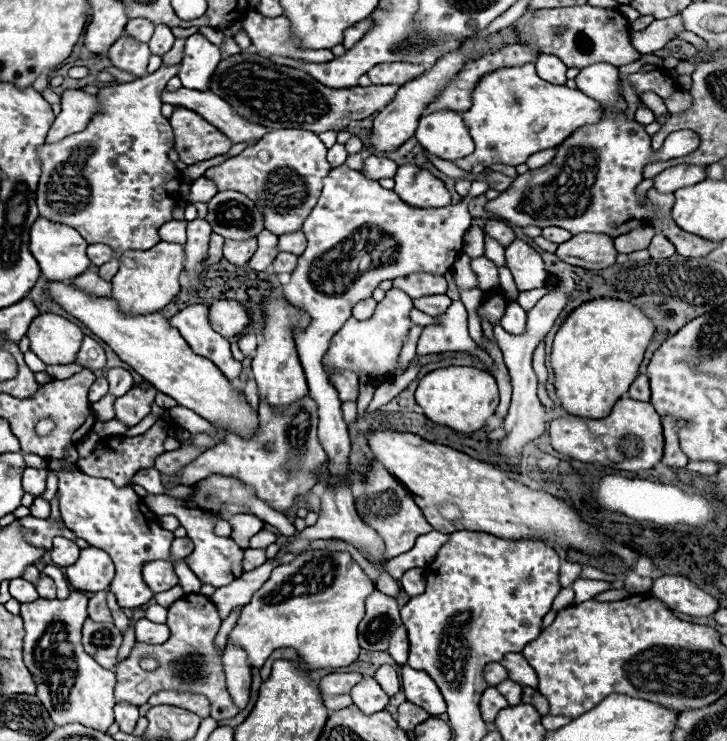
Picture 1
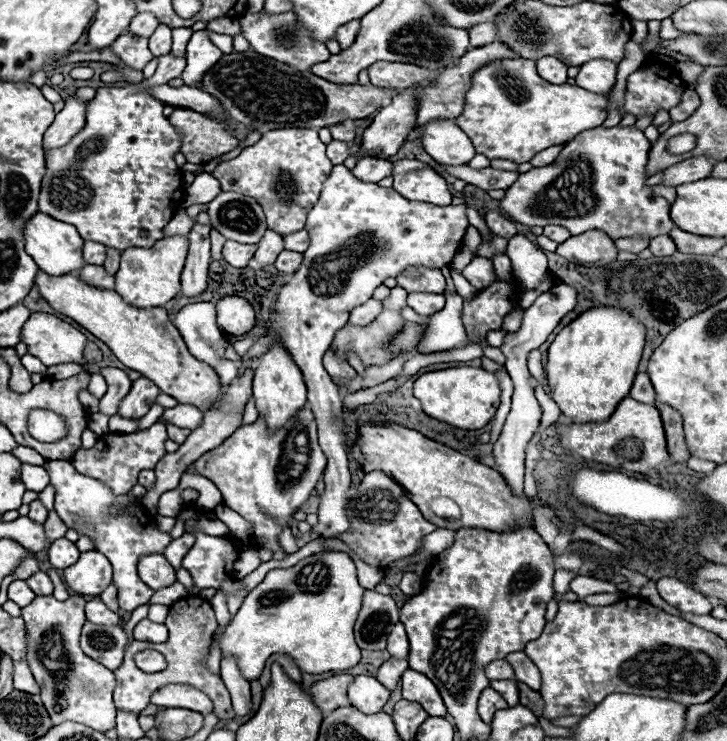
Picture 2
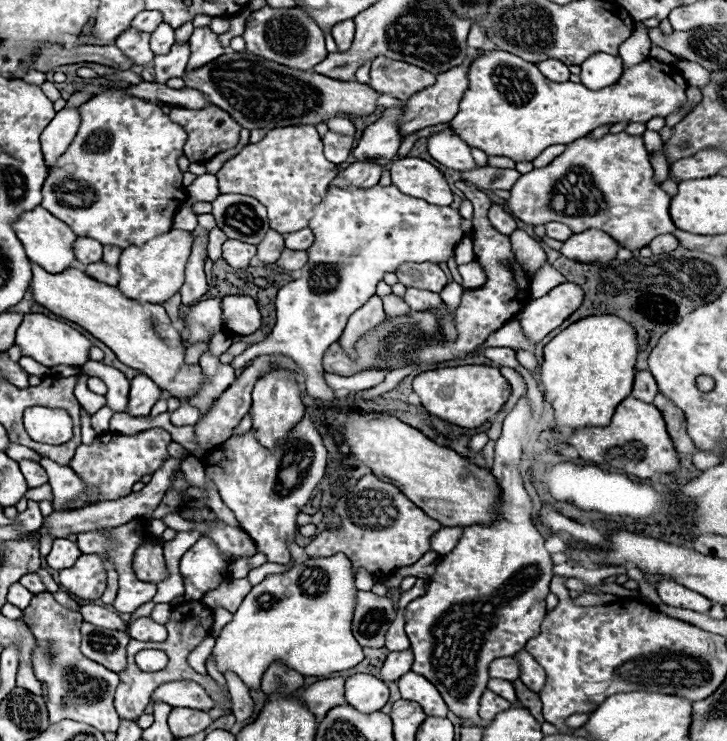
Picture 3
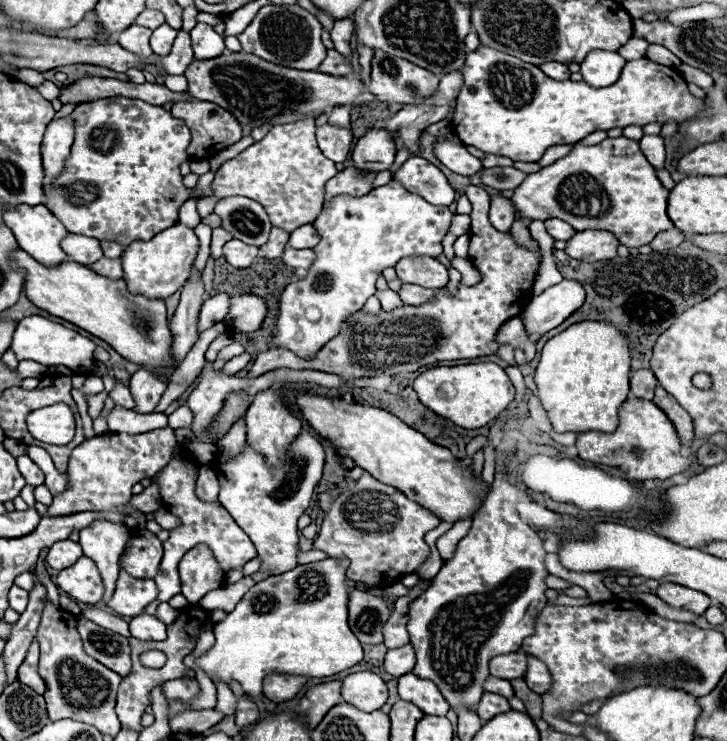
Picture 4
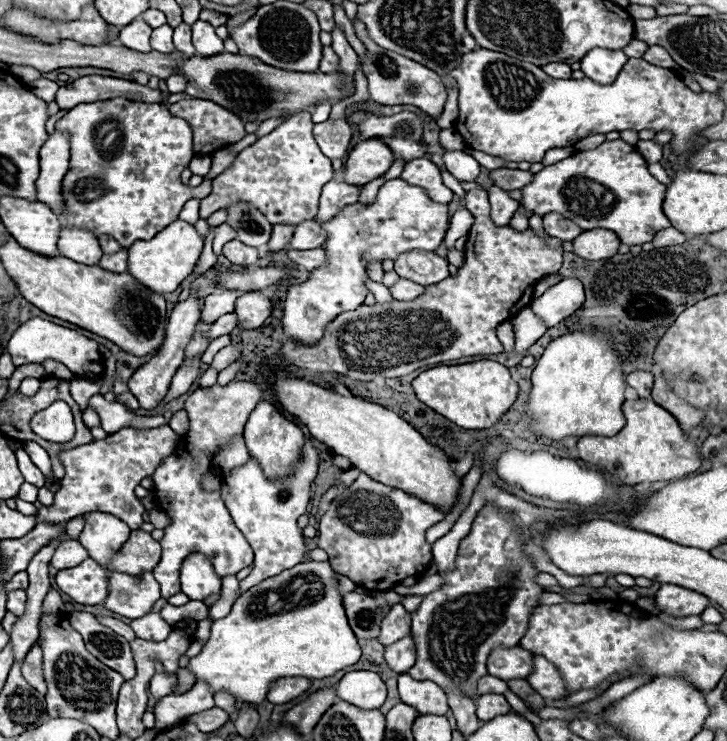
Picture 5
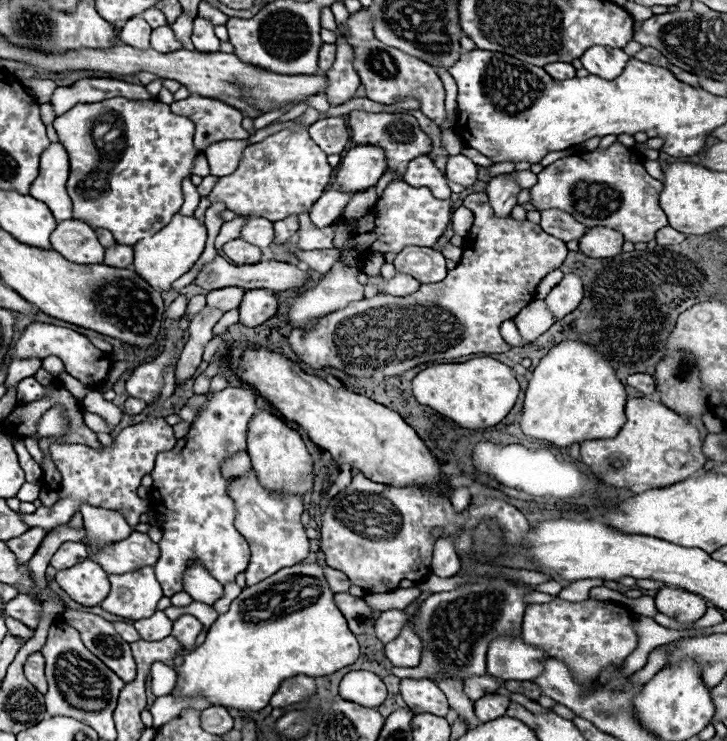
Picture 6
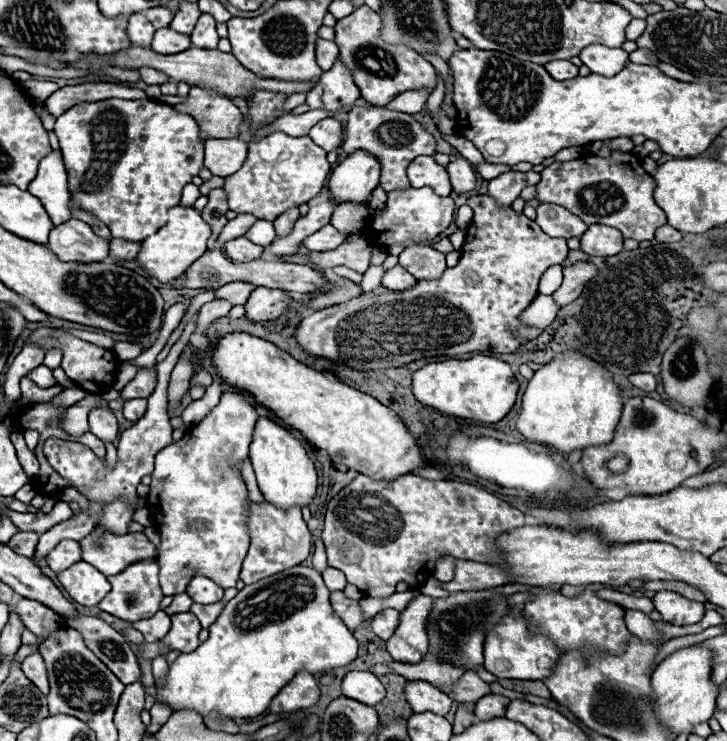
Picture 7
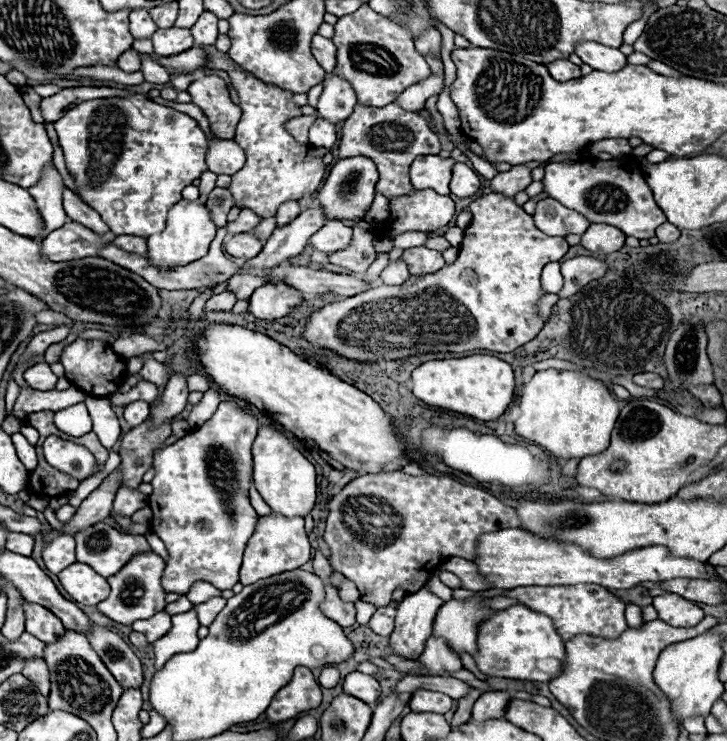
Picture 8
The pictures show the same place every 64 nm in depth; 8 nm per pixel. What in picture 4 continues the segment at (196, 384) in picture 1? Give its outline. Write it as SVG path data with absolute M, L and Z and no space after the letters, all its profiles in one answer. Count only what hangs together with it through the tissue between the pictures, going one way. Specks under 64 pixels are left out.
M22 248L12 252L12 268L24 272L24 294L32 304L46 310L52 316L64 318L90 334L108 342L122 358L136 362L148 370L172 374L168 366L170 360L170 344L172 334L168 330L166 304L164 300L146 298L140 294L128 292L124 286L124 278L110 280L84 264L62 262L56 268L48 268L34 260Z

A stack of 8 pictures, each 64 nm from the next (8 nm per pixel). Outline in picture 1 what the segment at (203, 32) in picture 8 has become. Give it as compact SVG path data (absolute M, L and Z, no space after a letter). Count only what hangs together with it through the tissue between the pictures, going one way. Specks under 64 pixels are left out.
M194 34L186 38L184 58L178 76L182 84L192 90L208 90L210 76L220 60L220 48L208 42L202 34Z

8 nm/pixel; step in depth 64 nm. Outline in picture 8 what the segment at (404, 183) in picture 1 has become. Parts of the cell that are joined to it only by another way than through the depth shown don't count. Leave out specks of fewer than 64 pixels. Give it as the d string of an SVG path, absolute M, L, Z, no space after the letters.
M432 154L418 156L410 166L410 180L416 190L432 188L438 194L446 196L454 164L456 164L454 158L440 158Z

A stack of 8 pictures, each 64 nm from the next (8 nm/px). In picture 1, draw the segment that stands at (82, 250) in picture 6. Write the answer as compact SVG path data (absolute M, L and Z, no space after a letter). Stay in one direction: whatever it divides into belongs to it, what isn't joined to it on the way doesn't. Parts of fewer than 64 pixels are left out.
M88 244L86 252L88 252L88 258L90 258L92 266L102 266L104 262L108 262L114 256L112 248L106 246L106 244Z

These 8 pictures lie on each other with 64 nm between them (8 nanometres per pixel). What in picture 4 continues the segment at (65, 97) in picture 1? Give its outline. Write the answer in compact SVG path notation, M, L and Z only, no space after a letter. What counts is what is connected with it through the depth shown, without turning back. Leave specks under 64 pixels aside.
M60 118L46 128L42 140L42 166L44 166L42 188L50 186L52 180L58 178L58 174L64 170L64 160L70 154L72 136L74 136L74 126L70 118Z

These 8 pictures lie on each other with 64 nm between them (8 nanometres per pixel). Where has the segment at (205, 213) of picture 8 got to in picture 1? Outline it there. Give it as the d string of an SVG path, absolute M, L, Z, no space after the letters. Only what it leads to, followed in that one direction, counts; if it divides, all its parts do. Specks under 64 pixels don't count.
M158 242L150 250L126 250L120 254L120 270L112 278L112 296L126 314L158 312L180 292L180 272L184 270L184 246Z

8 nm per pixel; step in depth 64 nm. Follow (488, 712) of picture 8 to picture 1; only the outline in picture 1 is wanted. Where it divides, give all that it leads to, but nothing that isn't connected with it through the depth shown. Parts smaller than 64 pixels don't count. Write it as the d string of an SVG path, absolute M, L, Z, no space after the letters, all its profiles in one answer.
M488 686L480 698L480 712L482 712L482 718L484 722L494 722L494 716L506 708L508 702L504 700L504 696L494 688L494 686Z

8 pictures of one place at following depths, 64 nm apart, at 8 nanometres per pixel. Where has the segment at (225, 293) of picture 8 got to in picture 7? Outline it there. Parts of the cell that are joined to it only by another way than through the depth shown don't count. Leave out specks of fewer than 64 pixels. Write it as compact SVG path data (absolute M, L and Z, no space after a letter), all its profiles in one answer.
M212 300L212 302L204 304L204 306L200 308L200 314L198 314L198 326L196 326L196 330L200 330L202 334L206 334L206 332L208 332L208 326L210 326L216 318L228 314L230 308L232 308L232 304L230 304L228 300Z

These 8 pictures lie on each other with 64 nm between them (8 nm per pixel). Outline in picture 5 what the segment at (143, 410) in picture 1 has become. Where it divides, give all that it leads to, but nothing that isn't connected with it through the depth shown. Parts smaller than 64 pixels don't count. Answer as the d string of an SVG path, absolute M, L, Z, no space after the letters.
M190 296L188 300L180 302L180 304L172 310L172 314L170 314L170 318L168 318L168 326L166 326L166 336L164 336L162 348L158 350L158 354L156 354L150 362L142 364L142 366L132 374L132 378L128 380L128 388L130 388L130 392L140 400L140 406L142 406L142 408L146 408L146 410L156 408L158 402L166 396L168 386L170 386L170 380L172 380L174 372L180 368L180 364L182 364L182 360L184 360L184 348L186 348L188 340L192 338L192 332L194 332L194 326L196 326L198 320L200 320L198 296Z

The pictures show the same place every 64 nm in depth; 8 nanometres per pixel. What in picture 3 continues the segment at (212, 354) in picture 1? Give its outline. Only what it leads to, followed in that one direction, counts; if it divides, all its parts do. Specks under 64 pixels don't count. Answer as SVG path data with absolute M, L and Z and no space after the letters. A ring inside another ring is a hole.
M222 298L202 300L192 306L184 318L190 332L190 344L198 344L222 330ZM204 352L200 356L200 366L206 376L206 382L200 386L200 390L188 402L190 402L190 406L198 408L200 414L204 416L214 406L214 402L220 398L220 394L236 382L236 374L230 364L220 364L218 358L210 356L210 352Z

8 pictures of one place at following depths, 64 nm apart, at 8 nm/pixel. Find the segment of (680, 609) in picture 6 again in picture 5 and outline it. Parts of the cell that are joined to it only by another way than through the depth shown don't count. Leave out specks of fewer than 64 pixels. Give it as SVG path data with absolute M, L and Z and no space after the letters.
M662 584L660 590L656 592L656 604L666 614L682 618L682 616L700 616L710 606L710 600L698 592L674 584Z

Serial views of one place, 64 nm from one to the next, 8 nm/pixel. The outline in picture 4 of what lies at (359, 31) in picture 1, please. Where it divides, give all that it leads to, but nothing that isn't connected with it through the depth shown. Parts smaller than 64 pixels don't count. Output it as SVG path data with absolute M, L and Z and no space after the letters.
M344 18L344 22L336 20L334 28L332 28L332 42L334 42L334 48L344 54L344 58L352 58L354 52L352 52L352 46L350 46L350 40L352 40L352 32L354 32L354 26L350 26L350 18Z

